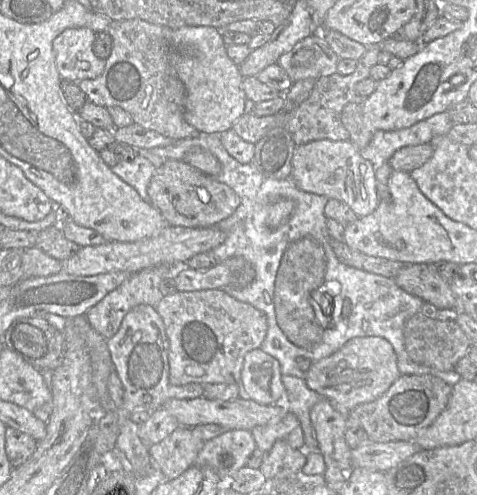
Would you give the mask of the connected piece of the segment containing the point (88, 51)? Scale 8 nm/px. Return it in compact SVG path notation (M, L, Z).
M69 28L52 42L52 52L57 72L62 80L78 83L85 79L98 78L104 71L106 60L97 57L93 51L96 33L89 28Z

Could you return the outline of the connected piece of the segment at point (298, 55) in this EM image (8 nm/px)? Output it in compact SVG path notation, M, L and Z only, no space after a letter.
M314 32L281 55L277 63L294 83L309 78L318 80L337 73L339 60L321 32Z

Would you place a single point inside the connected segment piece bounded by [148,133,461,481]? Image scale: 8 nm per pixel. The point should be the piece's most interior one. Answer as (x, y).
(314, 304)

